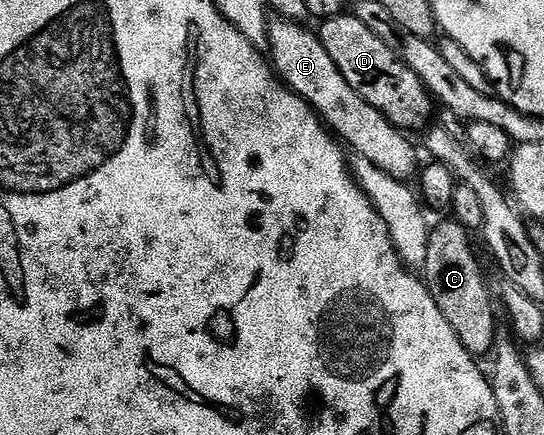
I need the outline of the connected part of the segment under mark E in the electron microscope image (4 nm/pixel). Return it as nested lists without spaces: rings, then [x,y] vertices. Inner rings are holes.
[[[279,17],[273,18],[269,22],[266,51],[270,56],[271,66],[274,68],[281,84],[307,101],[316,110],[316,114],[324,120],[325,124],[349,148],[352,146],[354,150],[358,151],[361,158],[370,161],[390,177],[401,181],[415,180],[422,167],[422,162],[420,163],[421,152],[418,147],[418,152],[416,152],[415,145],[408,140],[411,138],[401,128],[394,126],[381,111],[374,109],[374,105],[370,105],[370,101],[366,101],[358,93],[354,93],[354,89],[350,89],[350,81],[346,81],[346,77],[342,77],[338,65],[334,65],[334,57],[330,57],[330,53],[326,53],[326,45],[322,45],[319,34],[315,30],[307,31],[304,26],[303,22]]]

